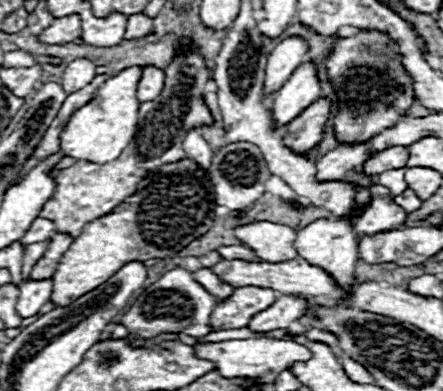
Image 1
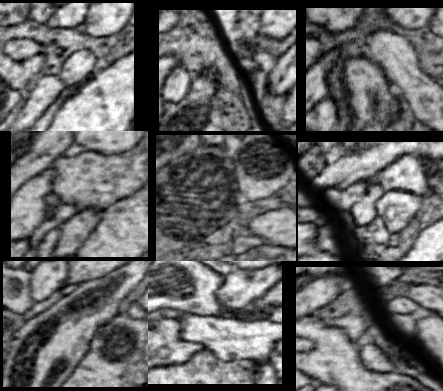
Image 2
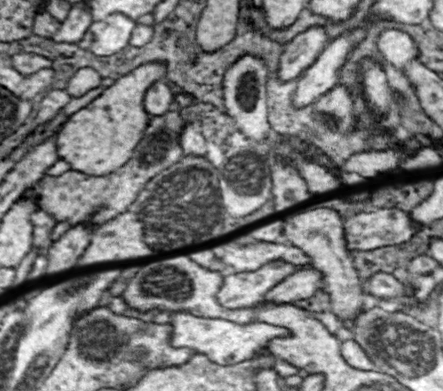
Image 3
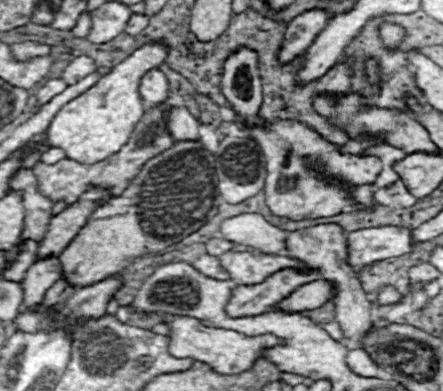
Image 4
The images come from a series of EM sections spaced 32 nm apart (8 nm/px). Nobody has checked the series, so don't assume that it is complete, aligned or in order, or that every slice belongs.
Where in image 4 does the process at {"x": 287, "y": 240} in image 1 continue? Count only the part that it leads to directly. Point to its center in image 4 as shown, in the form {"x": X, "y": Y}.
{"x": 252, "y": 229}

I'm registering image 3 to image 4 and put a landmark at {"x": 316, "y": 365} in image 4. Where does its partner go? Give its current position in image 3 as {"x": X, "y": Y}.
{"x": 312, "y": 354}

